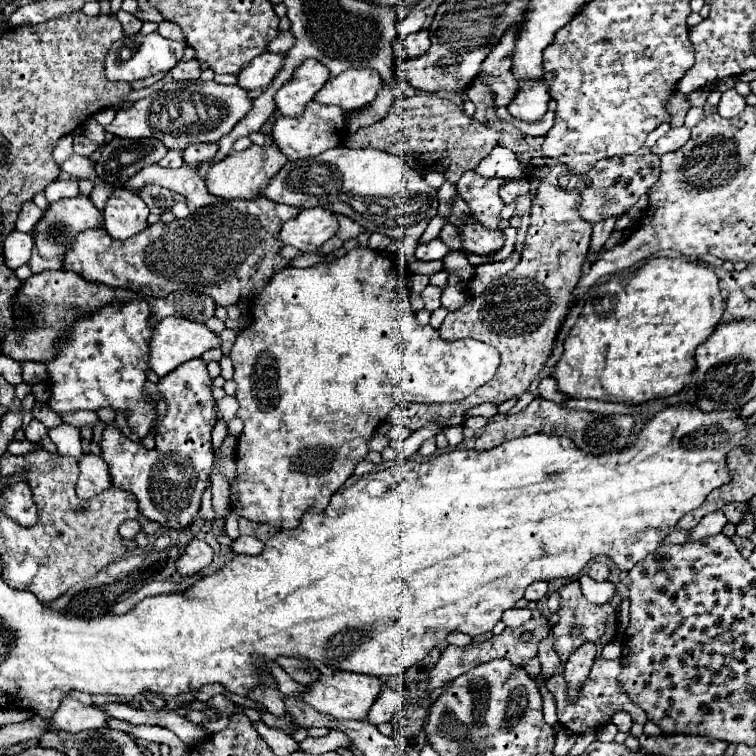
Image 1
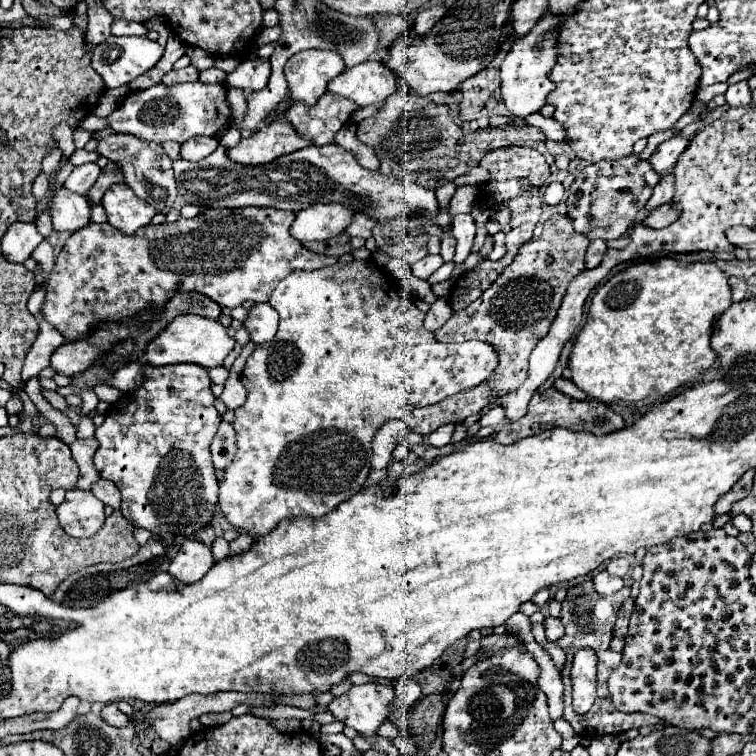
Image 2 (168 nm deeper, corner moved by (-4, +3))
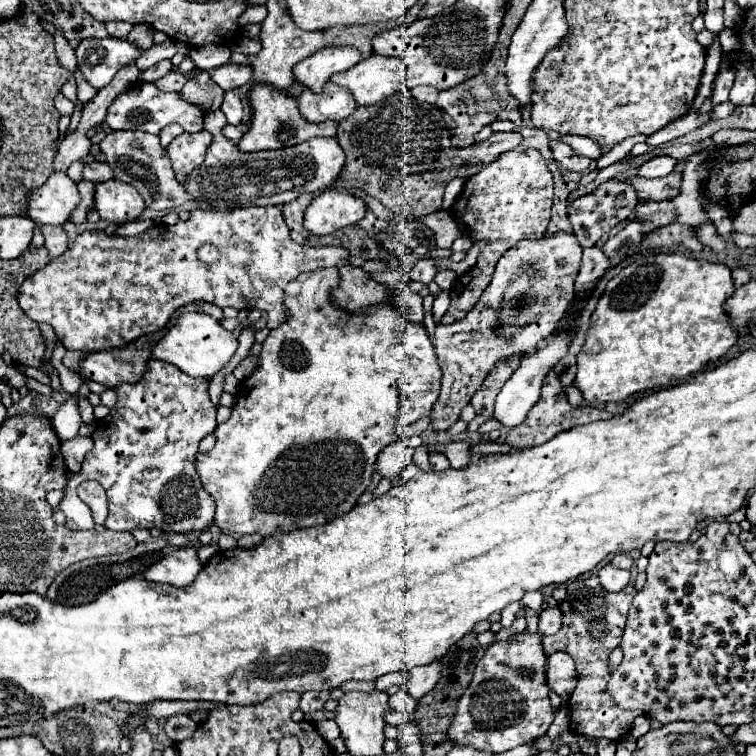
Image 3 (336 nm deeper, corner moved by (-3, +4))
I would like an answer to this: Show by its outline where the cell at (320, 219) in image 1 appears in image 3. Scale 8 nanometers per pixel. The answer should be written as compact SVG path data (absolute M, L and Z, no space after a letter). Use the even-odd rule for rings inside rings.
M325 190L309 204L305 212L305 228L315 236L331 234L339 228L357 224L365 212L365 202L351 192Z

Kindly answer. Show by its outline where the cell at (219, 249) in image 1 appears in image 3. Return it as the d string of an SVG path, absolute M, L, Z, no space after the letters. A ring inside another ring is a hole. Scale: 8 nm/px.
M277 206L235 208L227 212L197 208L187 222L177 222L175 226L161 222L137 236L107 236L101 230L83 232L71 248L21 284L17 300L31 320L51 324L67 350L81 350L83 354L103 352L109 348L123 348L143 334L161 330L171 314L189 302L211 302L219 308L231 306L237 310L259 308L267 312L267 328L273 330L287 320L283 304L285 286L301 272L317 268L339 268L341 286L331 292L331 304L335 308L353 312L361 306L387 300L385 286L373 282L365 270L351 266L347 258L349 252L339 246L309 248L295 244Z

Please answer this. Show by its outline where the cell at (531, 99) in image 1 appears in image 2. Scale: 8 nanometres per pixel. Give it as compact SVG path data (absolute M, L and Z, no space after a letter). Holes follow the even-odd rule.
M546 11L530 33L526 33L522 39L514 41L512 49L508 51L508 55L500 67L500 71L502 71L502 99L504 99L506 109L516 117L528 117L530 113L540 111L546 105L548 93L556 87L548 79L548 71L556 63L556 51L554 51L556 37L546 35L556 25L558 25L558 19L550 11Z

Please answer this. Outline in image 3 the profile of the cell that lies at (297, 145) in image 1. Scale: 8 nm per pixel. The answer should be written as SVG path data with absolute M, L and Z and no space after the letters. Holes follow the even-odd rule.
M327 82L321 94L311 92L305 88L299 96L299 110L309 122L327 122L327 120L343 120L351 116L357 108L357 102L353 100L351 92L345 88Z

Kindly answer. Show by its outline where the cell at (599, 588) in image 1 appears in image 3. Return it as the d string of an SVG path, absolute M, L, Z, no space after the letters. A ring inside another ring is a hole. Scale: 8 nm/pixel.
M611 564L603 566L599 572L597 572L599 580L601 580L601 586L607 590L607 592L619 592L623 590L629 582L631 582L631 572L629 570L619 570Z

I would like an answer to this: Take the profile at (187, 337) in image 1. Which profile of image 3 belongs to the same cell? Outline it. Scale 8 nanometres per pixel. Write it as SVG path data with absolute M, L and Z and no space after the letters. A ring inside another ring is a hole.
M185 312L183 316L179 316L175 326L155 344L153 358L169 362L193 378L211 378L215 372L219 372L231 360L237 346L239 344L237 344L237 338L233 336L233 332L225 330L215 318L211 318L207 314Z

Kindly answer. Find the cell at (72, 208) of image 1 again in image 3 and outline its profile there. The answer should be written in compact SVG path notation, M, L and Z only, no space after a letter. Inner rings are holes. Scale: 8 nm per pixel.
M53 172L49 180L31 192L27 216L35 224L63 226L79 204L77 184L63 172Z

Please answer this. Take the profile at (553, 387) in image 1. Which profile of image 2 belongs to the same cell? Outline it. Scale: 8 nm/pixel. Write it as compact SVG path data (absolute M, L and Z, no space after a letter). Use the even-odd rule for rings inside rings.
M566 377L556 379L556 381L554 381L554 387L556 387L560 393L564 393L564 395L568 395L568 397L572 397L572 399L580 399L580 401L588 399L580 389L576 389L574 383L572 383L570 379L566 379Z

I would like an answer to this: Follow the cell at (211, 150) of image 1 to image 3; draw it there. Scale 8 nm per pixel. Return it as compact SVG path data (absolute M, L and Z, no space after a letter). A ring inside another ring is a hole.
M207 130L195 132L195 134L183 132L167 146L165 152L171 160L175 178L181 184L185 184L187 176L205 160L205 152L207 152L211 140L213 140L213 136Z

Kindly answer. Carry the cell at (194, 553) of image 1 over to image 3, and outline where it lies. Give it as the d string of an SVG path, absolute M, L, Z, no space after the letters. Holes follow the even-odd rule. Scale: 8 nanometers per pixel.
M191 546L175 548L165 558L161 558L157 564L147 568L143 572L143 578L151 580L151 582L165 582L165 584L183 588L197 578L201 568L203 566L197 558L195 548L191 548Z

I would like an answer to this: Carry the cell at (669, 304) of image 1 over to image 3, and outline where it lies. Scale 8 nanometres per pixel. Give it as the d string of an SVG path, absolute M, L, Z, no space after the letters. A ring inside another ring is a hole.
M647 254L633 260L615 278L607 282L605 294L591 316L587 340L577 358L575 388L591 404L621 402L627 396L653 388L677 386L689 376L701 372L705 366L717 362L735 342L737 332L731 318L723 310L725 300L733 294L731 270L719 262L695 260L681 254Z

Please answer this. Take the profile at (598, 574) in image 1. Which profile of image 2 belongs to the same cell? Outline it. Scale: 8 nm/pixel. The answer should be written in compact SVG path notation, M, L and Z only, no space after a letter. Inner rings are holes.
M616 557L616 559L610 559L608 565L606 565L606 571L614 577L626 577L626 573L630 571L630 561L626 557Z

